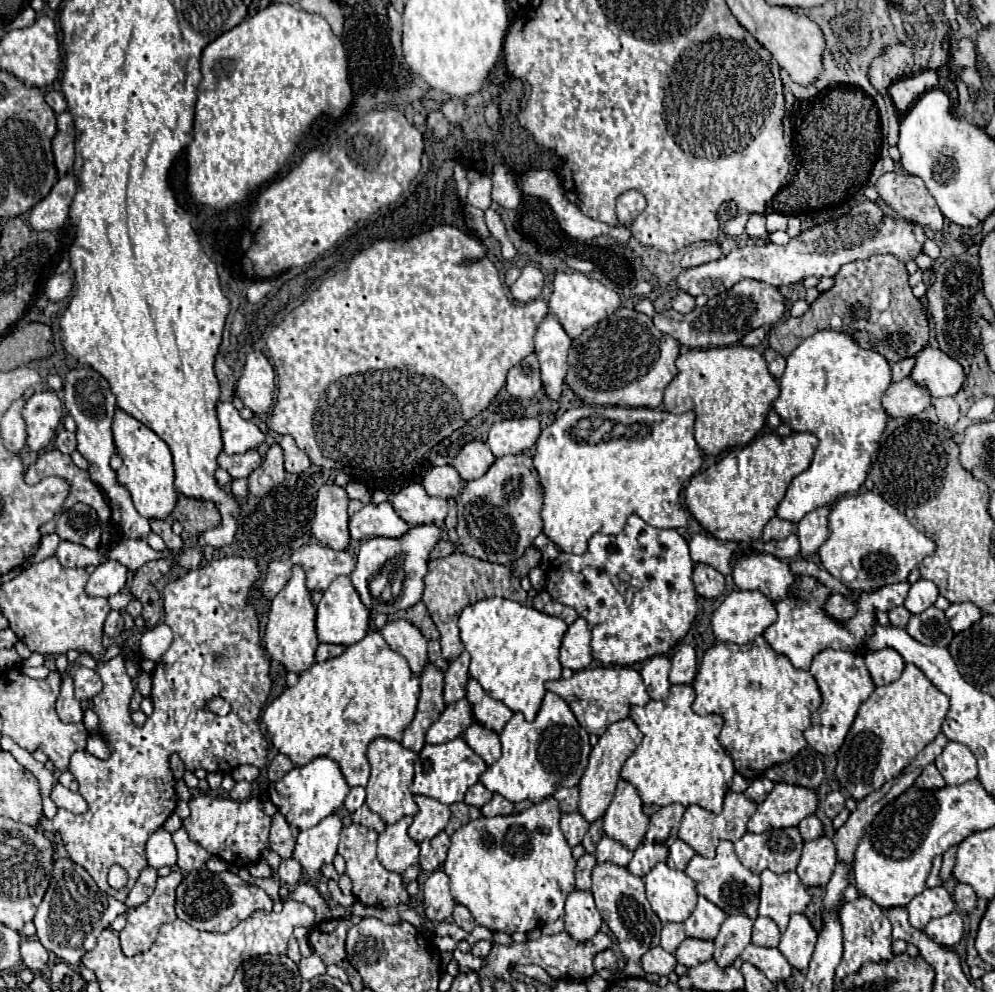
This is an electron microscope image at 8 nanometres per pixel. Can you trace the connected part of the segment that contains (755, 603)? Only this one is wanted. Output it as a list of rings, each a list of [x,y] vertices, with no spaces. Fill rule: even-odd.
[[[733,591],[711,617],[713,635],[723,643],[749,643],[773,625],[775,605],[759,591]]]

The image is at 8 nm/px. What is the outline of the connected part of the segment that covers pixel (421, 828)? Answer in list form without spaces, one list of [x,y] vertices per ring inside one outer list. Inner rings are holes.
[[[415,795],[415,803],[419,805],[419,813],[413,817],[413,823],[409,827],[409,837],[421,843],[425,839],[433,839],[439,831],[445,829],[451,811],[449,805],[443,805],[425,795]]]

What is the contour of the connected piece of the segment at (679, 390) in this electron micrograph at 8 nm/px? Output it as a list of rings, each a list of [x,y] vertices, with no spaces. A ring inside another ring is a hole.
[[[745,345],[711,347],[711,349],[691,349],[677,359],[677,377],[665,389],[663,405],[671,413],[693,411],[695,417],[695,441],[707,455],[719,455],[737,445],[747,445],[765,425],[767,413],[773,401],[779,397],[779,385],[767,369],[763,355]]]

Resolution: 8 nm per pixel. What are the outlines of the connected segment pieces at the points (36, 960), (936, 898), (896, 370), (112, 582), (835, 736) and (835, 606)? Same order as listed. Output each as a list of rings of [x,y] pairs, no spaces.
[[[25,939],[21,943],[21,959],[33,973],[41,973],[47,965],[47,951],[39,941]]]
[[[933,887],[915,895],[907,905],[907,909],[909,909],[909,923],[915,929],[923,929],[933,917],[951,913],[955,909],[955,901],[945,891],[945,887]]]
[[[907,357],[905,361],[897,361],[897,363],[893,363],[893,365],[891,365],[893,381],[901,381],[901,379],[905,379],[905,377],[911,373],[913,365],[915,365],[915,359],[911,359],[911,357]]]
[[[107,559],[105,563],[97,565],[97,569],[91,573],[85,591],[91,597],[111,597],[125,587],[127,573],[129,569],[125,565],[121,565],[119,561]]]
[[[825,649],[813,657],[809,671],[821,689],[823,701],[821,701],[819,709],[811,715],[811,727],[805,731],[805,739],[819,753],[831,755],[841,747],[851,723],[855,721],[857,709],[861,707],[861,703],[867,701],[867,697],[873,693],[875,685],[873,685],[871,675],[863,663],[861,653]]]
[[[831,593],[825,601],[825,611],[831,619],[839,621],[839,623],[847,623],[851,617],[855,617],[857,613],[857,603],[841,593]]]

